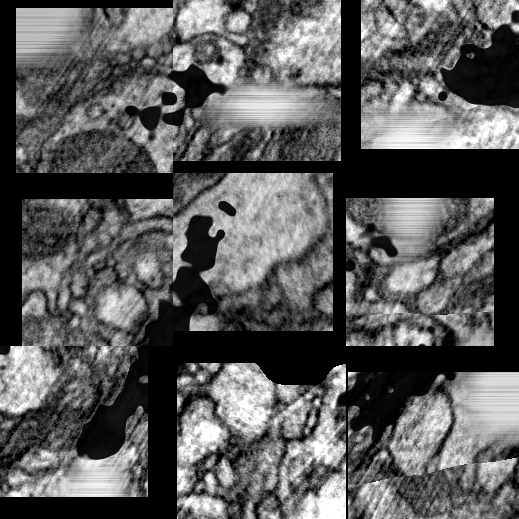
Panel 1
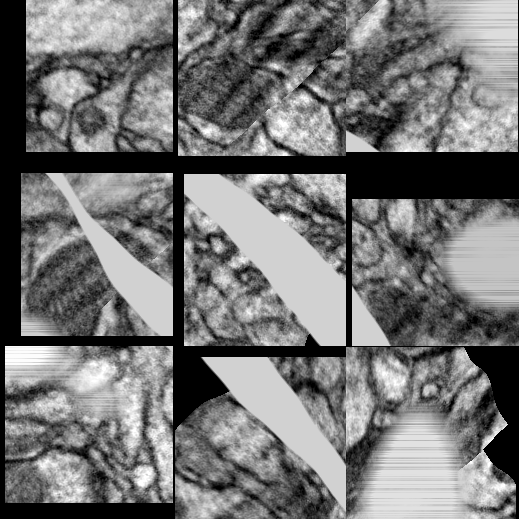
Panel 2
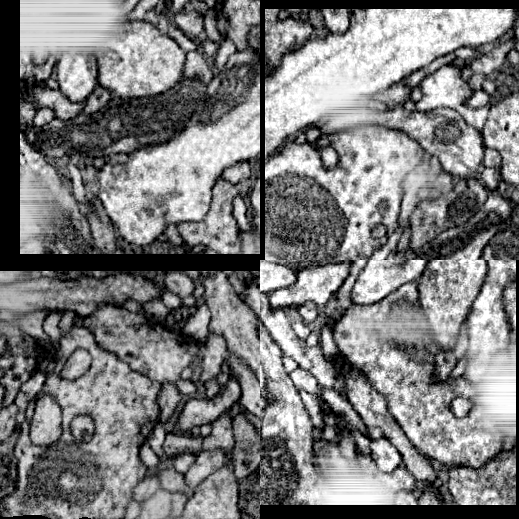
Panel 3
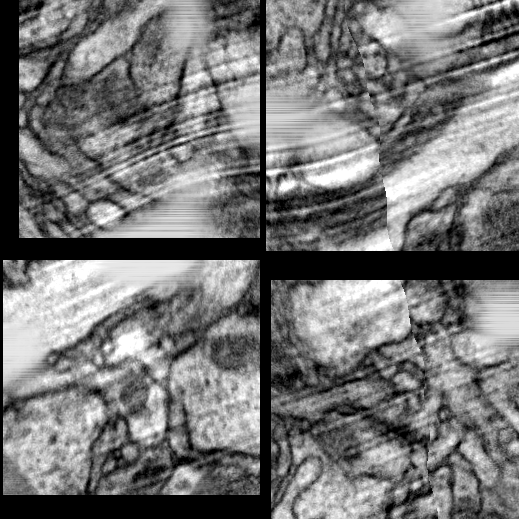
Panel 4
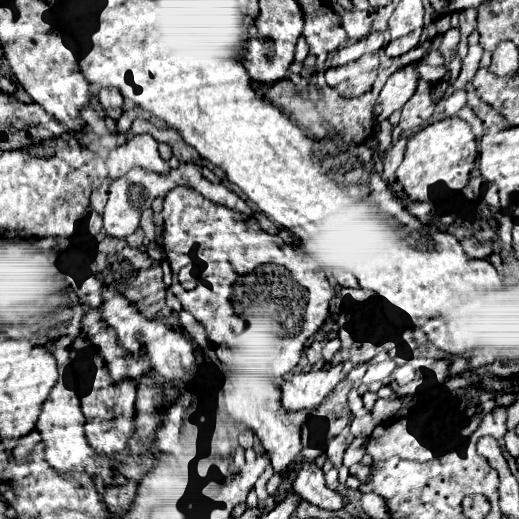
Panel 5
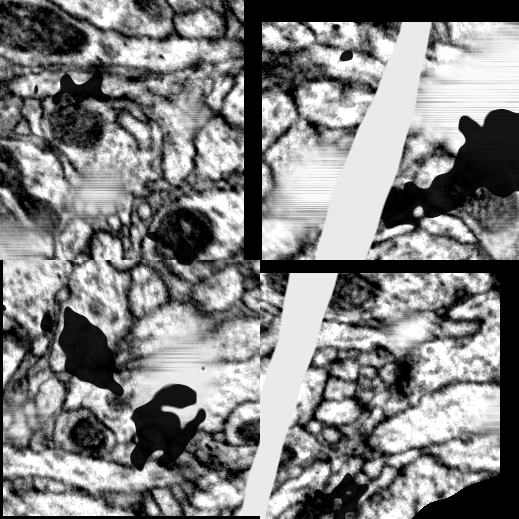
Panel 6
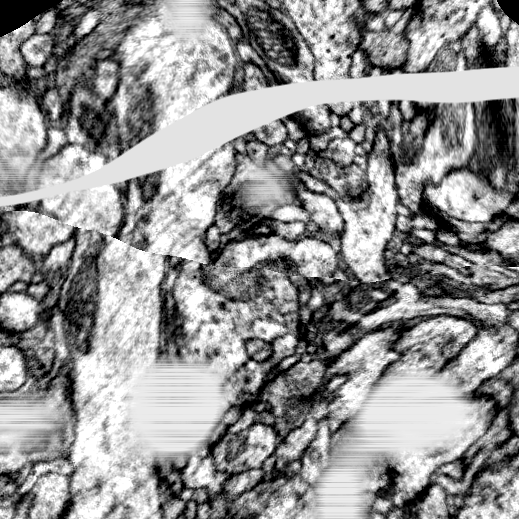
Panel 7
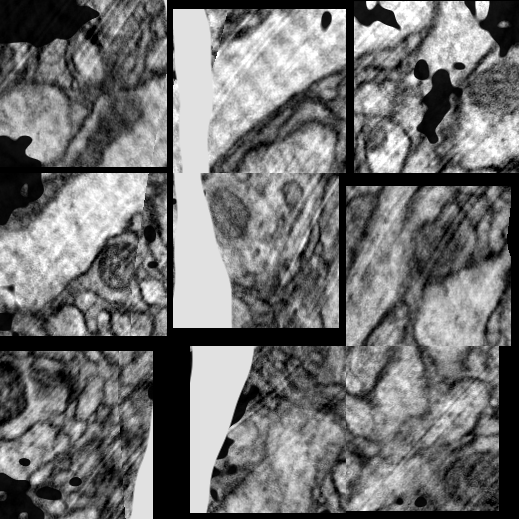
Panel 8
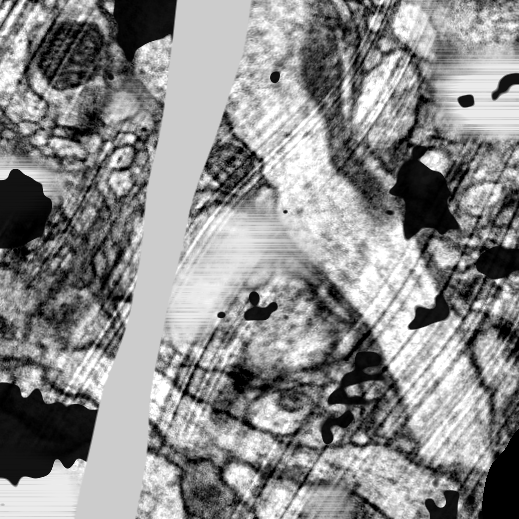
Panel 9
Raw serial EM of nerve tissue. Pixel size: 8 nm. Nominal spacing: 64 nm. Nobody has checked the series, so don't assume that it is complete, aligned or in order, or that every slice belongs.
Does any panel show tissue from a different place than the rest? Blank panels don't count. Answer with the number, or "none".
6

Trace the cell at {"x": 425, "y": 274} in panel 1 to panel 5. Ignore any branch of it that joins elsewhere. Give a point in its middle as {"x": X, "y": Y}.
{"x": 306, "y": 390}

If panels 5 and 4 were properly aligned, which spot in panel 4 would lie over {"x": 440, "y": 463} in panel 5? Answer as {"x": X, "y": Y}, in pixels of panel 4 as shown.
{"x": 347, "y": 484}

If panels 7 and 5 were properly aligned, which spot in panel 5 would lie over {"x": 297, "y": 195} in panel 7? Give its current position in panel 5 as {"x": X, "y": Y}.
{"x": 335, "y": 371}

